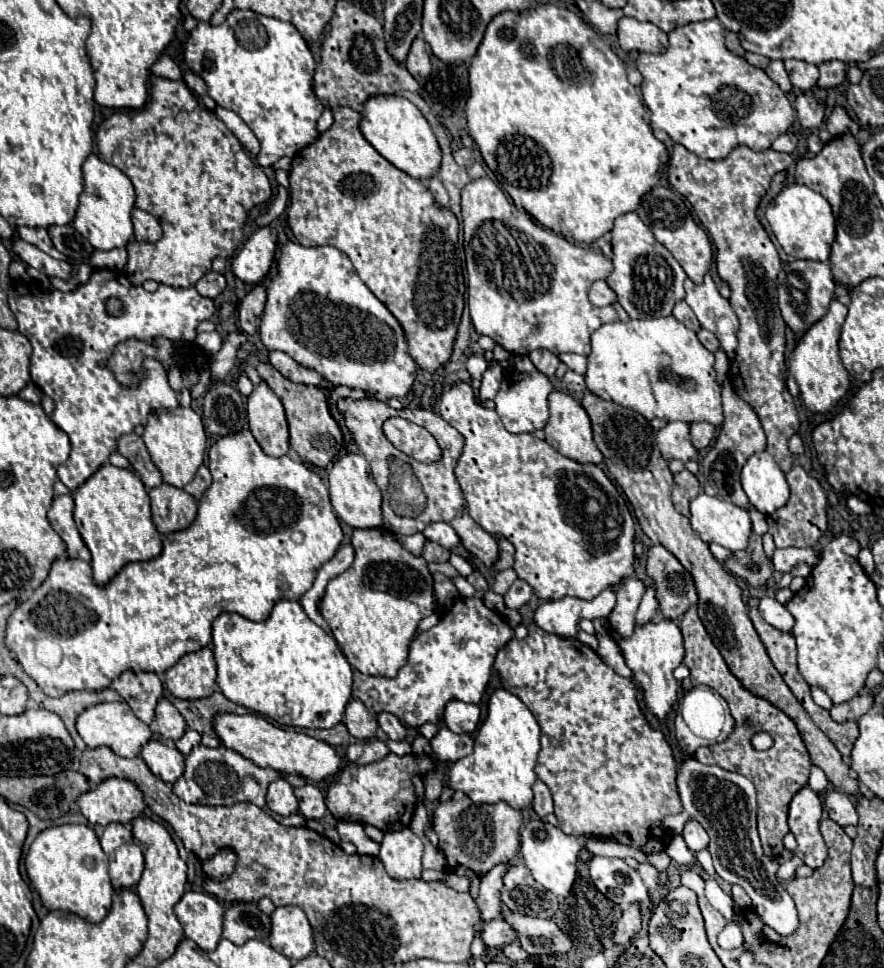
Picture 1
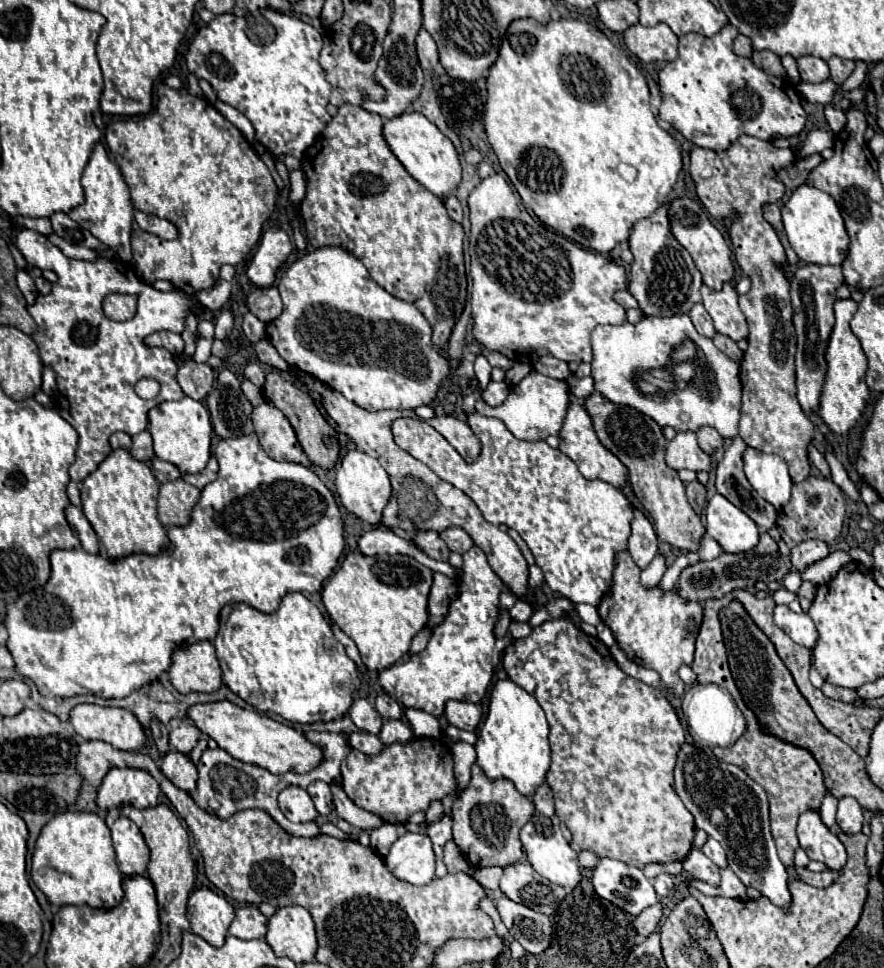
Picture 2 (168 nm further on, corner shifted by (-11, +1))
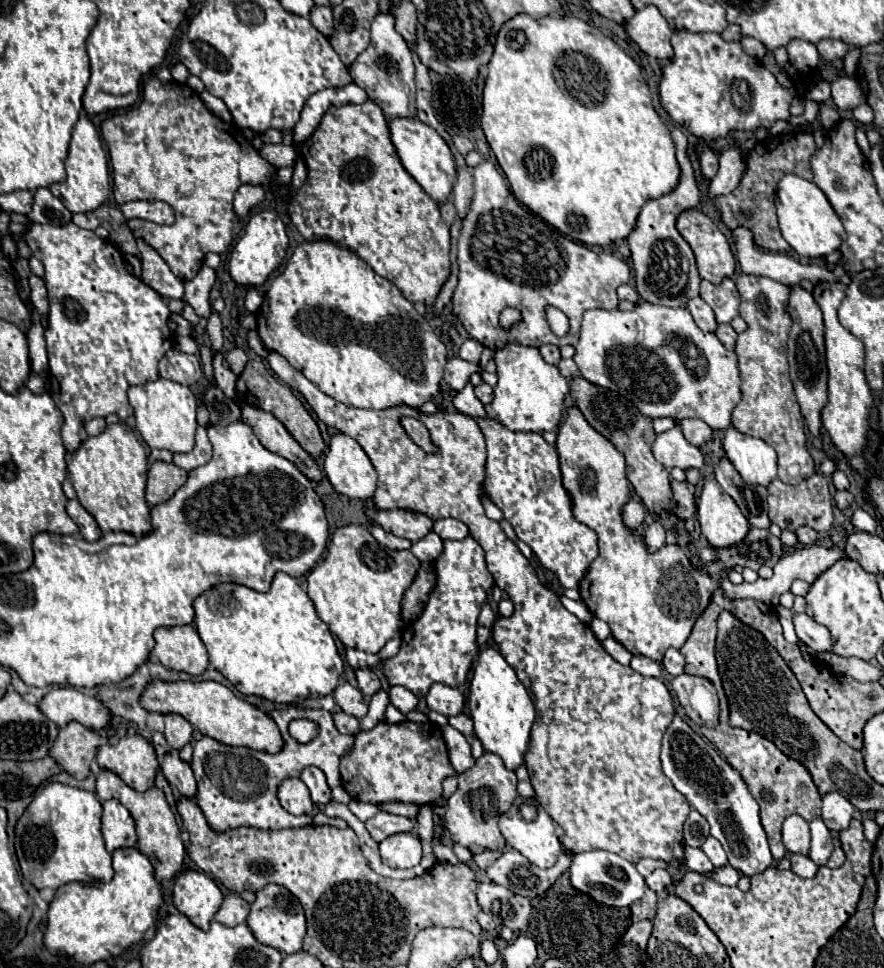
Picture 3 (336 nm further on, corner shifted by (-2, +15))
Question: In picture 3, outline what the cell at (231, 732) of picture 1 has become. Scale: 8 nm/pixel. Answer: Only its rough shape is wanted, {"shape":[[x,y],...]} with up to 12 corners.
{"shape":[[152,682],[150,712],[204,736],[268,754],[276,722],[218,682]]}

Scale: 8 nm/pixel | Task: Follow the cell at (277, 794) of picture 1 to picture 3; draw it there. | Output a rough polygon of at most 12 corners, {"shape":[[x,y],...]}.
{"shape":[[300,778],[278,786],[278,800],[290,814],[312,814],[314,802]]}

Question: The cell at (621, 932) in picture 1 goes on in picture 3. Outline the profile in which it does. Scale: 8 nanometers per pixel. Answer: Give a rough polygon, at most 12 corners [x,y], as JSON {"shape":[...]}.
{"shape":[[648,888],[636,904],[632,916],[652,920],[656,916],[656,894]]}

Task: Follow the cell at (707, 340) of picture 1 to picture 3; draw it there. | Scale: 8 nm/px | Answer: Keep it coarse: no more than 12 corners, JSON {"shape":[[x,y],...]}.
{"shape":[[718,324],[716,336],[724,348],[734,350],[736,332],[730,324]]}

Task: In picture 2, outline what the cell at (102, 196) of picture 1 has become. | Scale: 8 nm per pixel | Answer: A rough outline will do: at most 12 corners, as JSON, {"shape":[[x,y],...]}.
{"shape":[[103,144],[83,170],[85,202],[69,212],[131,260],[133,204]]}

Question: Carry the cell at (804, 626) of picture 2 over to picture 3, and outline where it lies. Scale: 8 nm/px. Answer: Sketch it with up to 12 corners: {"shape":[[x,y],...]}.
{"shape":[[794,612],[798,638],[816,652],[832,648],[828,628]]}

